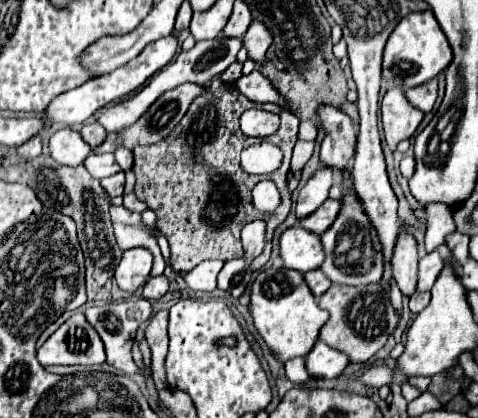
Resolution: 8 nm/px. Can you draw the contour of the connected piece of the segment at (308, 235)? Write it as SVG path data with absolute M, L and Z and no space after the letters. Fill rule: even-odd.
M299 223L283 231L279 247L281 247L281 259L285 267L297 269L301 273L319 269L325 259L321 237L299 227Z

